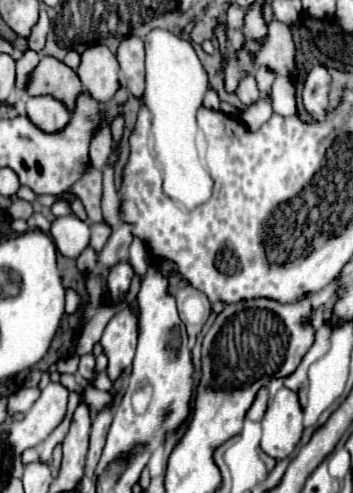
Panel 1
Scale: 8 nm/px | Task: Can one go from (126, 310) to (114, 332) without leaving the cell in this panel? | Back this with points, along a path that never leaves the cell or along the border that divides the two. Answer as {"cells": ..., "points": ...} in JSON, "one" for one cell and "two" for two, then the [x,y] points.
{"cells":"one","points":[[115,320]]}

